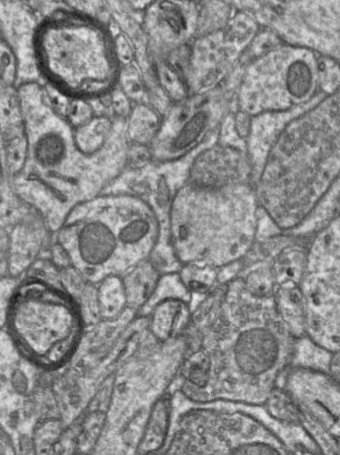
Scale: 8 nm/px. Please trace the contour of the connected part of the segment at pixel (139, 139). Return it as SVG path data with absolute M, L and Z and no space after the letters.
M133 103L127 126L130 142L148 145L160 128L161 118L148 103Z

